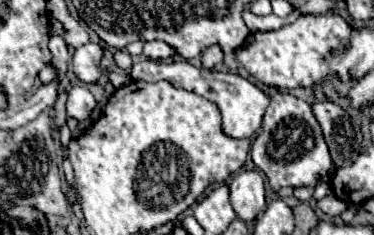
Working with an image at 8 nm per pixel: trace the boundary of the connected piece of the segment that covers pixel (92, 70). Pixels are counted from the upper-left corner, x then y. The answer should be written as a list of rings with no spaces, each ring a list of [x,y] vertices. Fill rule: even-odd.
[[[86,43],[74,51],[72,57],[72,69],[76,77],[84,83],[96,83],[102,77],[100,61],[104,57],[104,51],[98,43]]]

